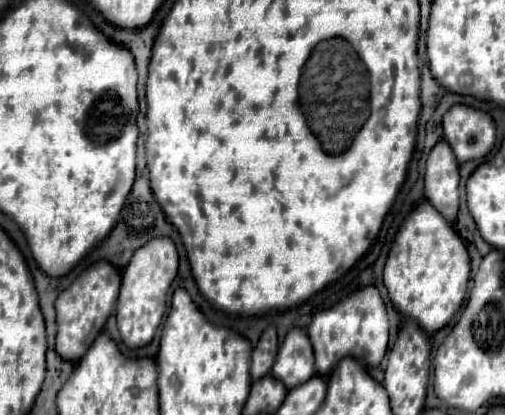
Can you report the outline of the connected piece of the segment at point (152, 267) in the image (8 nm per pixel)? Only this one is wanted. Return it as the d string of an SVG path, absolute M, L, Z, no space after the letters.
M154 237L132 255L122 273L122 289L116 303L120 335L128 347L140 347L152 341L164 313L170 283L178 273L178 251L170 237Z

